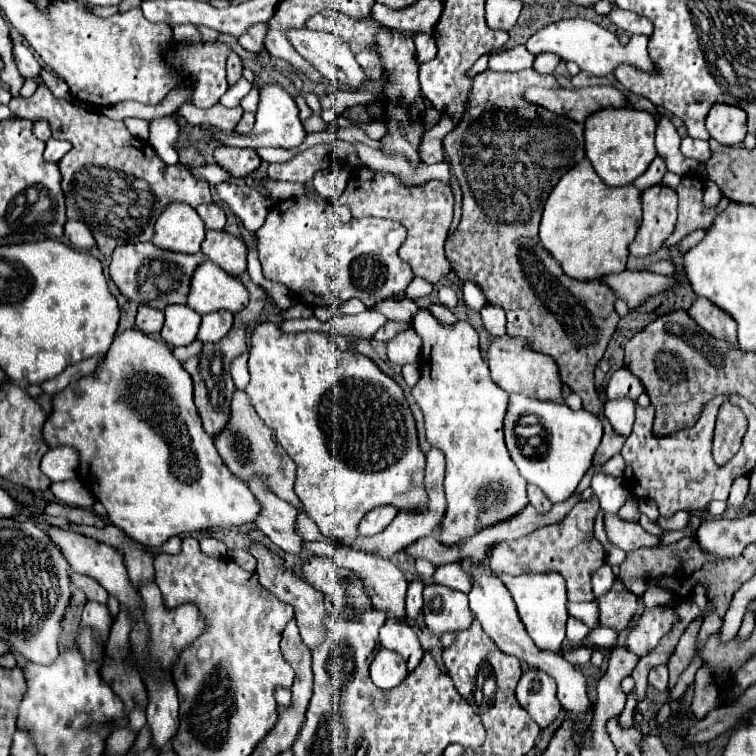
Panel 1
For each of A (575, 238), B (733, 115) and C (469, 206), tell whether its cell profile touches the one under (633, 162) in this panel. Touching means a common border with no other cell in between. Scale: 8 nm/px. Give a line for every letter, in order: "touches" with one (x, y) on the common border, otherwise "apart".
A: touches (603, 180)
B: apart
C: touches (584, 140)

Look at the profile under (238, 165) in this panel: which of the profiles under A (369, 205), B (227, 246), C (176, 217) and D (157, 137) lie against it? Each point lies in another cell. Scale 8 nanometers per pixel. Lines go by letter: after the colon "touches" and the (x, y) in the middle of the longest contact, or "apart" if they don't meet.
A: apart
B: apart
C: apart
D: apart

